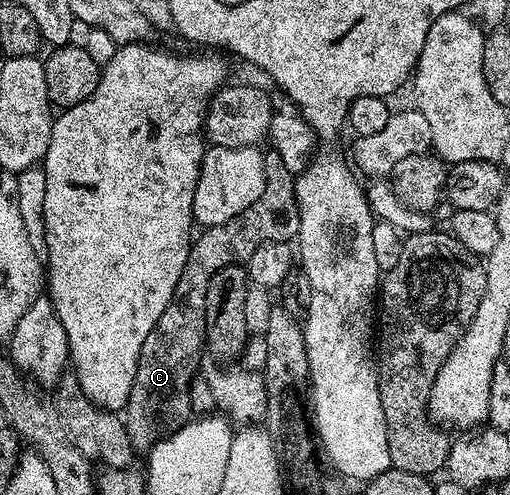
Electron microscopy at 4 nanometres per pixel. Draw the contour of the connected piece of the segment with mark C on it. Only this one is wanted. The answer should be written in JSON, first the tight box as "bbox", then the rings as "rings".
{"bbox":[125,150,299,450],"rings":[[[273,150],[263,152],[263,161],[265,162],[265,178],[267,185],[261,194],[261,198],[257,198],[257,202],[253,202],[253,206],[249,206],[249,210],[245,210],[241,214],[237,214],[237,218],[233,218],[229,222],[221,222],[212,228],[203,228],[202,231],[194,237],[191,249],[189,250],[189,258],[185,262],[185,270],[181,270],[181,278],[177,278],[177,290],[173,290],[173,298],[169,302],[169,306],[165,306],[165,314],[161,314],[161,318],[157,318],[157,326],[153,326],[153,330],[149,330],[149,338],[145,338],[145,346],[141,346],[141,354],[137,362],[137,374],[133,378],[133,390],[129,394],[129,402],[125,409],[125,423],[127,433],[131,439],[131,444],[137,450],[150,450],[159,440],[172,433],[175,429],[179,429],[183,424],[192,419],[189,392],[190,384],[197,376],[197,369],[200,367],[201,359],[199,360],[199,351],[202,353],[205,348],[207,338],[207,291],[209,290],[209,282],[213,278],[213,274],[217,274],[217,270],[221,270],[230,264],[246,265],[247,260],[252,256],[262,244],[268,242],[291,242],[298,237],[299,234],[299,207],[297,206],[297,194],[295,193],[295,178],[296,173],[289,170],[289,166],[285,166],[285,162],[281,162],[281,154],[277,154]]]}

